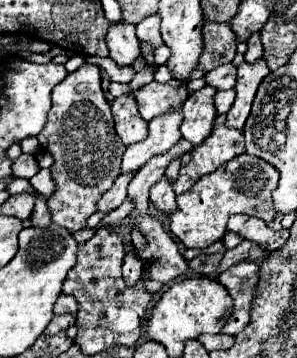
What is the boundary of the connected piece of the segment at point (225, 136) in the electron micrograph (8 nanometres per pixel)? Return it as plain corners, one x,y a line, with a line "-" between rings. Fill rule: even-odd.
218,116
210,136
192,152
182,156
180,176
174,182
174,192
184,194
196,180
214,172
234,156
244,154
244,134
226,126
226,116

